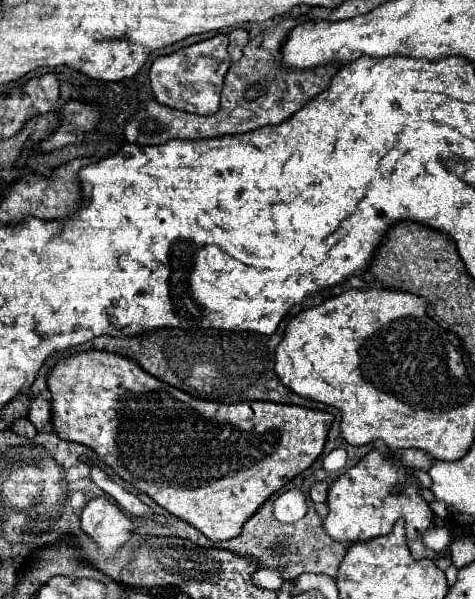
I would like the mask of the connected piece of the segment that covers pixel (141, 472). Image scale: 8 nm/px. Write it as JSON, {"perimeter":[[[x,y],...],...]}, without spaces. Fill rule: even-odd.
{"perimeter":[[[88,350],[88,352],[78,352],[74,356],[62,358],[58,360],[50,372],[48,372],[48,390],[52,394],[50,406],[52,406],[52,426],[54,432],[68,440],[68,442],[78,442],[84,446],[90,446],[98,458],[108,464],[122,480],[134,484],[138,490],[142,490],[144,494],[148,494],[154,502],[158,502],[162,508],[166,508],[170,514],[186,520],[188,524],[196,526],[206,538],[210,538],[212,542],[220,542],[220,540],[230,540],[234,536],[238,536],[242,532],[242,526],[246,520],[250,520],[250,516],[254,516],[254,512],[258,512],[258,508],[274,494],[278,492],[286,482],[290,482],[294,476],[298,476],[302,470],[310,468],[312,462],[322,454],[324,450],[324,442],[332,424],[332,414],[328,412],[318,412],[318,410],[308,410],[308,408],[300,408],[300,406],[286,406],[286,404],[274,404],[274,402],[240,402],[240,404],[220,404],[220,402],[206,402],[200,398],[194,398],[178,388],[172,388],[164,382],[160,382],[158,378],[150,376],[148,372],[144,372],[134,360],[124,358],[124,356],[114,356],[110,352],[100,352],[100,350]]]}

